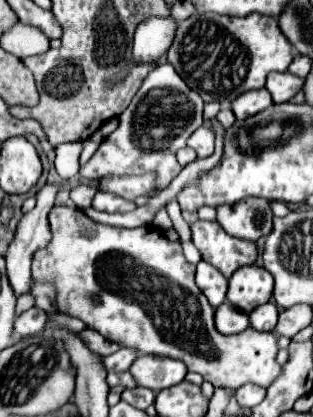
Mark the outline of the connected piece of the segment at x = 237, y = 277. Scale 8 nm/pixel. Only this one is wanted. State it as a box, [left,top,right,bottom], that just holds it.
[227,266,273,314]

